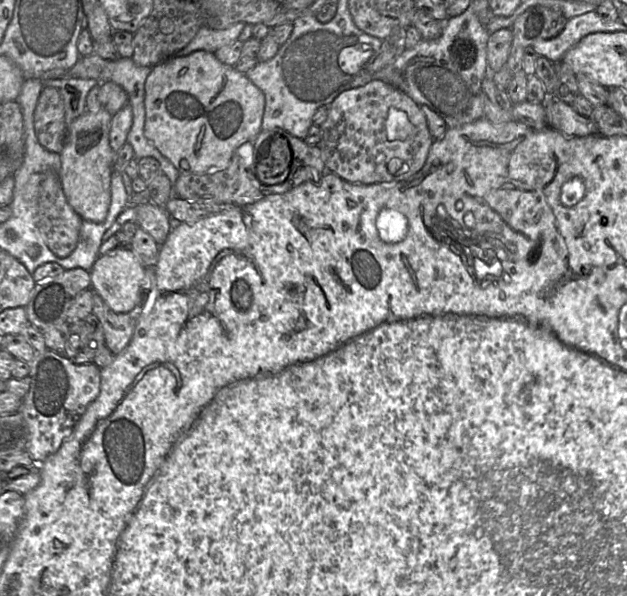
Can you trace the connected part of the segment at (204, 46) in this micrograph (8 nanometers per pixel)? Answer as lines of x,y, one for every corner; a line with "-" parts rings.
239,22
229,28
221,30
215,30
208,26
201,26
191,42
174,56
186,56
199,50
214,53
219,48
236,41
246,24
247,23

